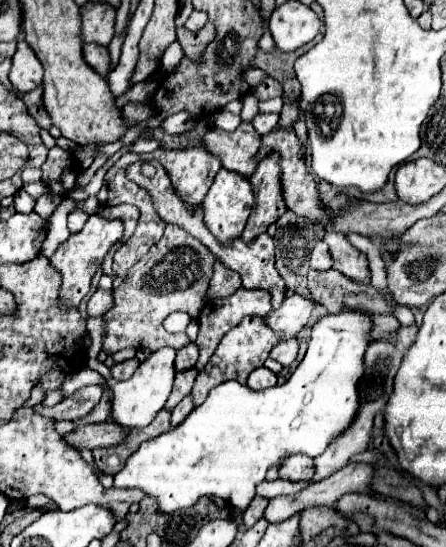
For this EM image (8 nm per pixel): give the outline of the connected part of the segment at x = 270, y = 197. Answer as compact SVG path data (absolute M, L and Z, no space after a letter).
M270 152L266 158L260 160L258 170L250 178L252 186L254 186L256 204L252 206L252 214L250 214L248 224L242 232L244 240L250 242L260 232L266 232L266 228L286 212L280 174L282 174L280 154Z

